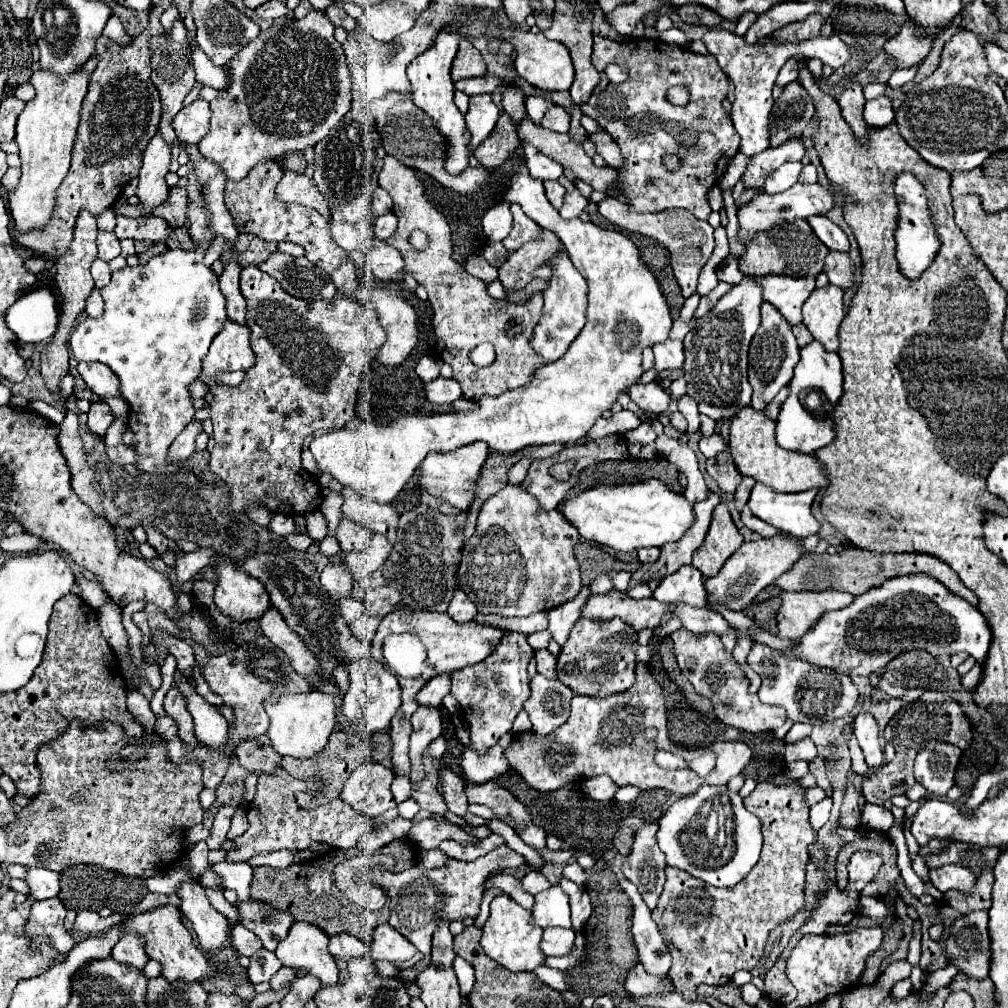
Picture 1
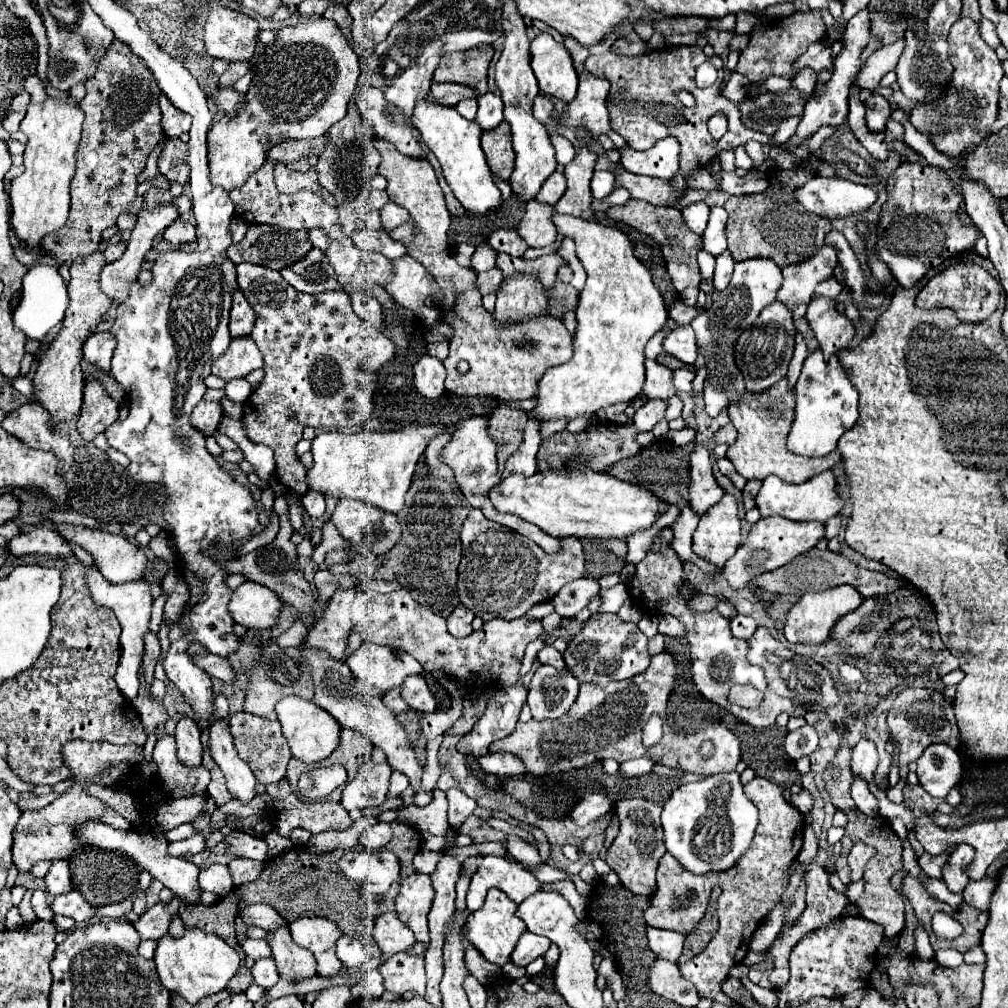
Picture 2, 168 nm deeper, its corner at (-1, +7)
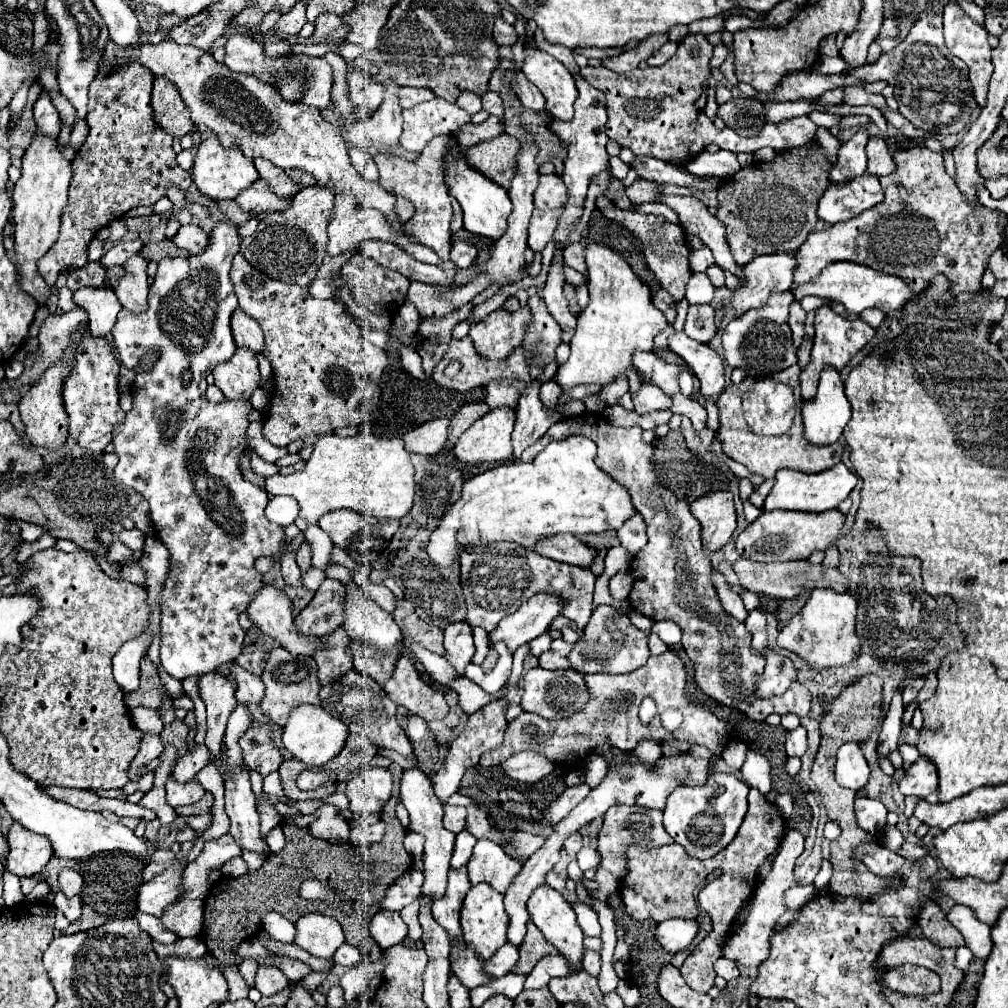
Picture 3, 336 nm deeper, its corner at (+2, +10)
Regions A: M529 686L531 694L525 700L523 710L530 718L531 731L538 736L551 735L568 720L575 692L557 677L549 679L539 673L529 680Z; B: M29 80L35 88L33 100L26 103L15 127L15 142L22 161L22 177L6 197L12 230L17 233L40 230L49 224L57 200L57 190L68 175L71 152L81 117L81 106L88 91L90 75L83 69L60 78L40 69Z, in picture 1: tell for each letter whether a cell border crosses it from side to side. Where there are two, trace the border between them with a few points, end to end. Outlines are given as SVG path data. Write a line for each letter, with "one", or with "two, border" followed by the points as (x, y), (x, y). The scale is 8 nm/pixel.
A: one
B: one

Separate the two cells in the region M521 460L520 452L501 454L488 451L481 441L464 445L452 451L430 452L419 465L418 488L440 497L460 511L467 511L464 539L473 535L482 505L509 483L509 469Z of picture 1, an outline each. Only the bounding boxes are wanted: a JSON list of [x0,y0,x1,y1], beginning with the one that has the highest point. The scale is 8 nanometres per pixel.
[[418,441,488,511],[465,451,521,540]]

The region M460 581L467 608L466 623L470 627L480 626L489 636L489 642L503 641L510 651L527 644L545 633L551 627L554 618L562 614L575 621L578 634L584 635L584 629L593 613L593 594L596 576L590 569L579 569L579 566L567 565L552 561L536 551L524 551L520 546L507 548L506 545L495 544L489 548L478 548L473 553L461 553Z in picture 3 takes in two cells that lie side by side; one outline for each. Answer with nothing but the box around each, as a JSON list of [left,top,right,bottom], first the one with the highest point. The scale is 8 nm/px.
[[460,544,596,635],[489,593,565,651]]

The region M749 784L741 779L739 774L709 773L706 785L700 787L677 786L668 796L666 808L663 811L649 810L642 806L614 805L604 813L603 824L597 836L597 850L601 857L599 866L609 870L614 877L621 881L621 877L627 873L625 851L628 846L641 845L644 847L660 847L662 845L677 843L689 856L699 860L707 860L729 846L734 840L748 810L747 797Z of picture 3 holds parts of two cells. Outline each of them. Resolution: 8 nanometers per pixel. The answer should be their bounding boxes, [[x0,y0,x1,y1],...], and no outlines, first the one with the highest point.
[[663,773,749,860],[597,805,674,881]]

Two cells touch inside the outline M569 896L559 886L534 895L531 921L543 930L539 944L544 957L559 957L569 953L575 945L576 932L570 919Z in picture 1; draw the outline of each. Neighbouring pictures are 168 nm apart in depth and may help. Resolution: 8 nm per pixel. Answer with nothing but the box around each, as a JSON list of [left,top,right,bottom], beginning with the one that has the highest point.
[[531,886,573,930],[539,928,576,957]]

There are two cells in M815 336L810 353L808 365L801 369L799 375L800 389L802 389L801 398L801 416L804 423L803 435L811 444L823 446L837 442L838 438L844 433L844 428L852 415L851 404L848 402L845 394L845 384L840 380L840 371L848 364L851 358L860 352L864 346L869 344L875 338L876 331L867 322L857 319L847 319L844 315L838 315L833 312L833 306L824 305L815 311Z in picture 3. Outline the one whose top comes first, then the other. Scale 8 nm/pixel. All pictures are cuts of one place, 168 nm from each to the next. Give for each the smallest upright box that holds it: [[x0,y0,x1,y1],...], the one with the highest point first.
[[799,305,876,401],[801,367,852,446]]

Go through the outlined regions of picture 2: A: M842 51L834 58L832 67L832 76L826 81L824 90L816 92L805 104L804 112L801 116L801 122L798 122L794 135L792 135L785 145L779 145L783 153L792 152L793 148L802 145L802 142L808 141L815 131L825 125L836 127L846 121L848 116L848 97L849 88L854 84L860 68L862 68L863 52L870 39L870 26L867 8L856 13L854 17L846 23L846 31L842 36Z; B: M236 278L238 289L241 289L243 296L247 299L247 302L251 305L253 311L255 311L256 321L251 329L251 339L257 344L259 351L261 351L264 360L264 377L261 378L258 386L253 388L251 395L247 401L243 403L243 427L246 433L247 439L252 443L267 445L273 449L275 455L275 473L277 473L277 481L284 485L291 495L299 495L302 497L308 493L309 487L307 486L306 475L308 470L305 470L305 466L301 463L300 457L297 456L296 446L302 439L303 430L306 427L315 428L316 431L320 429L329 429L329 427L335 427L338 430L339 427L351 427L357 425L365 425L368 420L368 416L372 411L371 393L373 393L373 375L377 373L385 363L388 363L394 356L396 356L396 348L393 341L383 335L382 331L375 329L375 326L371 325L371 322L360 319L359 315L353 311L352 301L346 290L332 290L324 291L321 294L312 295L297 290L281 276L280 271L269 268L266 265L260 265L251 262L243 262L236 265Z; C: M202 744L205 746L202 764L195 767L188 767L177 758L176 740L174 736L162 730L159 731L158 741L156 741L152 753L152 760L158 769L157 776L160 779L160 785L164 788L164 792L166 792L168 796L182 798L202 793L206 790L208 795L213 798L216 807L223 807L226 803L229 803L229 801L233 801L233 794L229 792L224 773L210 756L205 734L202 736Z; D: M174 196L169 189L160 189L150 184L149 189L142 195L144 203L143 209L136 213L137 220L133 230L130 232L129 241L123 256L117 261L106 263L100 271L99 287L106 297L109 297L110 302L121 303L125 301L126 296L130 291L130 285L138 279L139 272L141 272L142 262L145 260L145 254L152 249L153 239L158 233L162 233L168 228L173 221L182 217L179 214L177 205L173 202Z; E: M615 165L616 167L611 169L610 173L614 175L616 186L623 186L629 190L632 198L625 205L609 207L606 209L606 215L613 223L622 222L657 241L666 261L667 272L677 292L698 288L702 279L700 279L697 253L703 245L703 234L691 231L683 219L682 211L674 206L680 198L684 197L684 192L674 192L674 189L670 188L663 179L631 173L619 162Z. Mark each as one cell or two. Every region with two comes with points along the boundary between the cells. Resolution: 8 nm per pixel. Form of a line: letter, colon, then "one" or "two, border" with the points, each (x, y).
A: one
B: one
C: two, border (201, 764), (210, 772), (210, 781), (206, 789)
D: one
E: two, border (632, 198), (640, 198), (657, 205), (673, 206)

